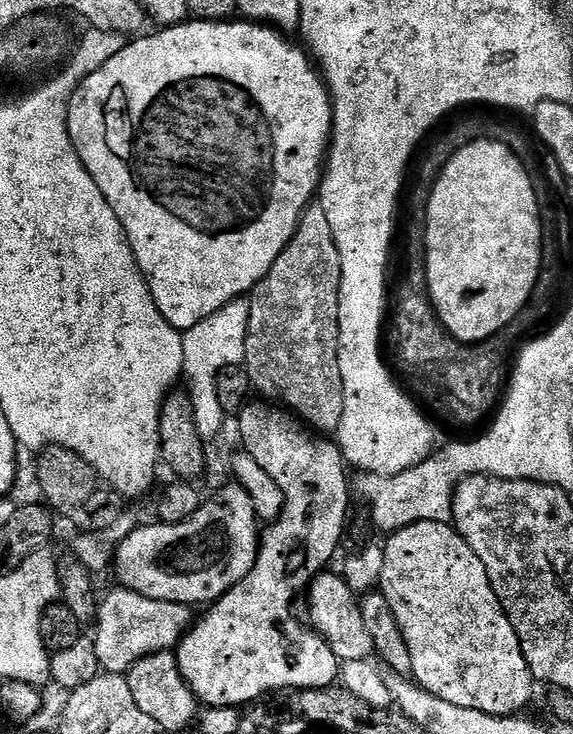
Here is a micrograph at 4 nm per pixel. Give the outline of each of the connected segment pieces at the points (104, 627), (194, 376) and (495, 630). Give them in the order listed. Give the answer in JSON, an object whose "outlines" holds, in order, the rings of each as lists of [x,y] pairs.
{"outlines":[[[[123,586],[115,587],[99,597],[94,643],[101,669],[108,674],[124,674],[143,656],[175,649],[193,623],[194,615],[187,604],[158,602]]],[[[237,298],[183,333],[184,372],[192,379],[190,399],[193,405],[213,407],[216,404],[217,375],[243,361],[244,339],[248,333],[248,306],[247,299]]],[[[420,520],[417,524],[411,524],[408,528],[397,528],[391,533],[388,544],[383,545],[384,561],[382,562],[382,574],[378,585],[379,592],[386,598],[391,613],[394,614],[394,622],[398,630],[402,632],[402,638],[406,640],[406,650],[410,654],[410,676],[415,683],[431,696],[437,696],[442,702],[450,702],[450,706],[458,706],[466,710],[478,710],[487,716],[515,716],[523,713],[523,708],[532,700],[532,671],[528,668],[526,658],[520,649],[518,634],[510,622],[508,615],[502,610],[498,602],[498,594],[494,594],[490,578],[486,574],[486,566],[482,566],[482,558],[470,550],[467,542],[461,538],[451,523],[438,520]]]]}

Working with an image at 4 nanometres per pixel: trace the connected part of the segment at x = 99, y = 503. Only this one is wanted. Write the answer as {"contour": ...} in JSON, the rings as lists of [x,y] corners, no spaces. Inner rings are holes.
{"contour":[[[45,448],[39,453],[36,464],[36,480],[40,483],[40,492],[45,496],[47,507],[57,517],[69,520],[81,533],[106,530],[118,521],[125,511],[122,497],[78,454],[65,448]]]}

